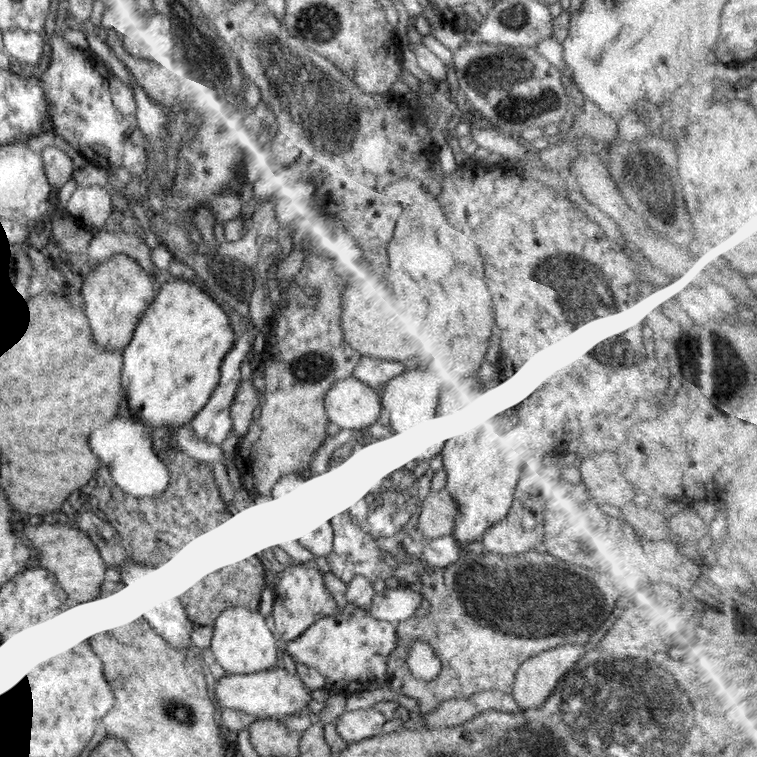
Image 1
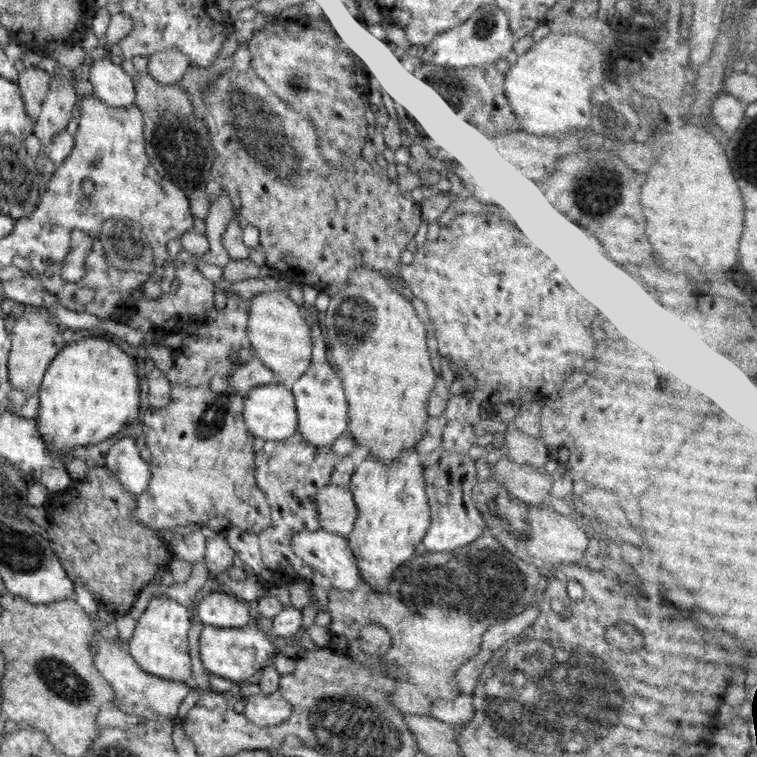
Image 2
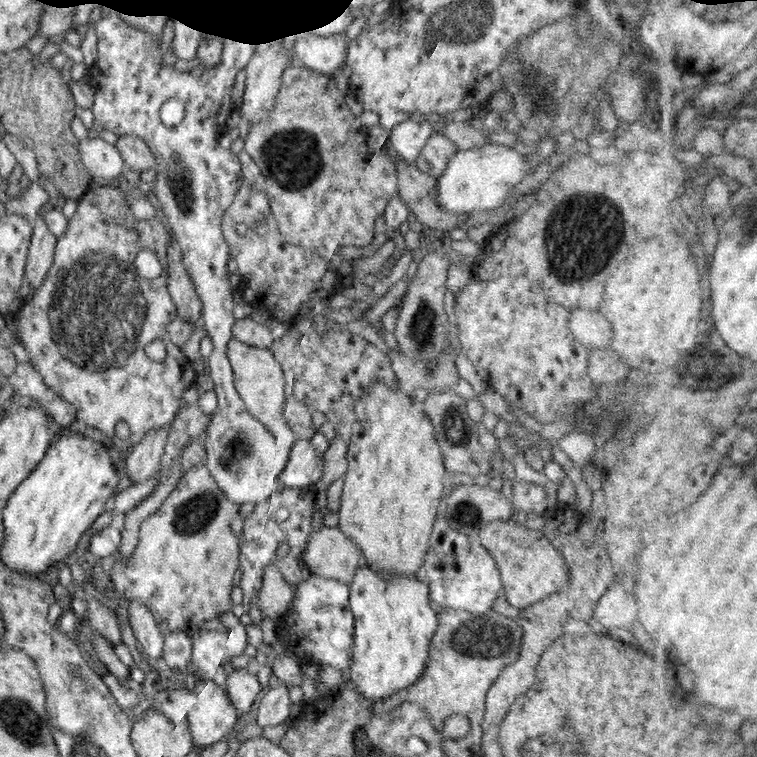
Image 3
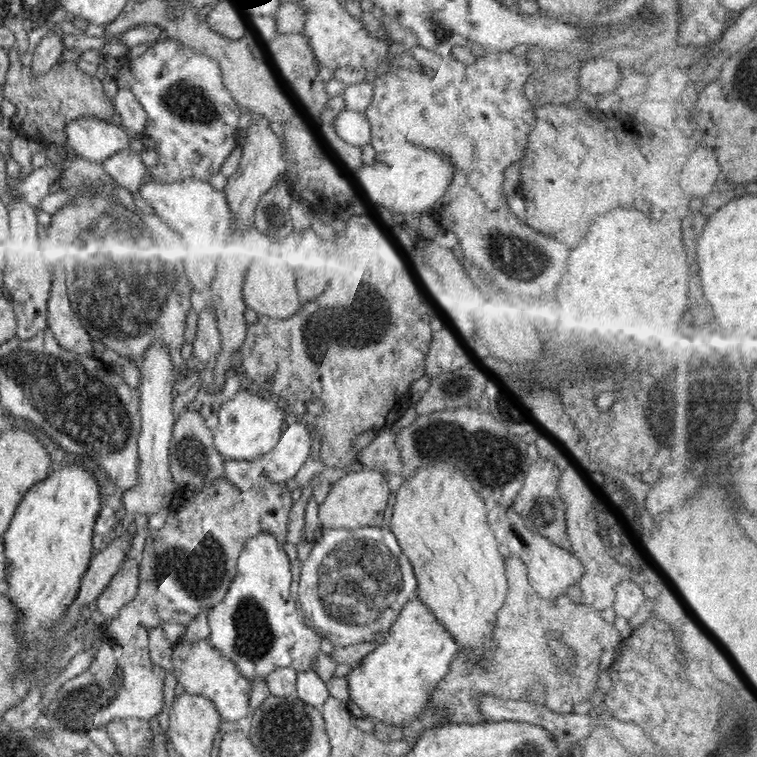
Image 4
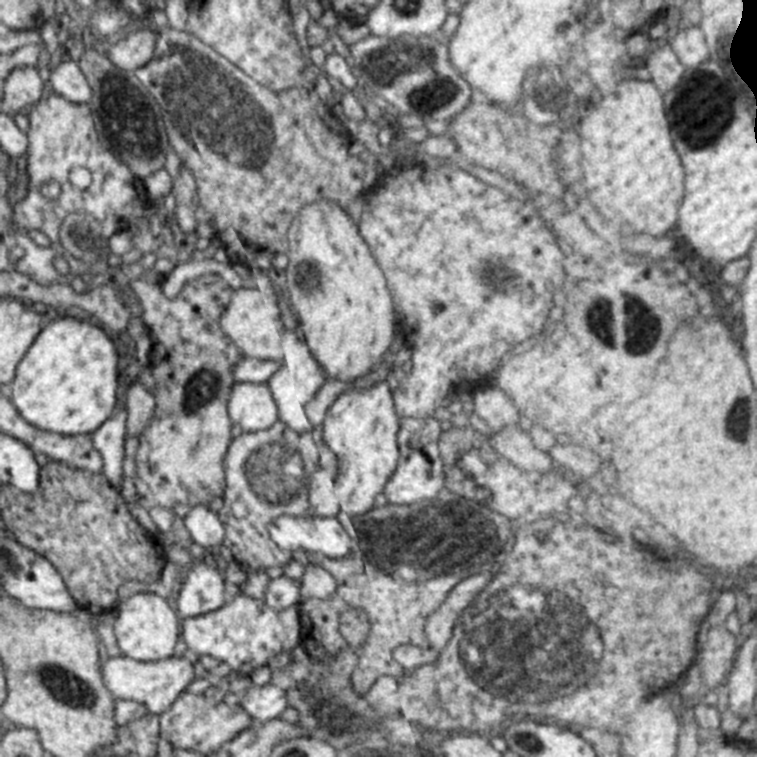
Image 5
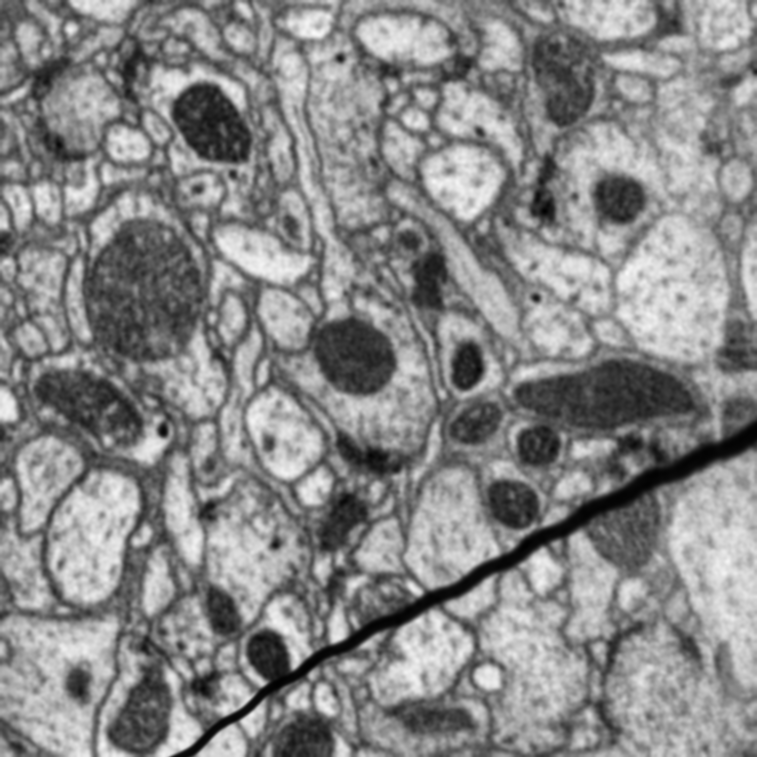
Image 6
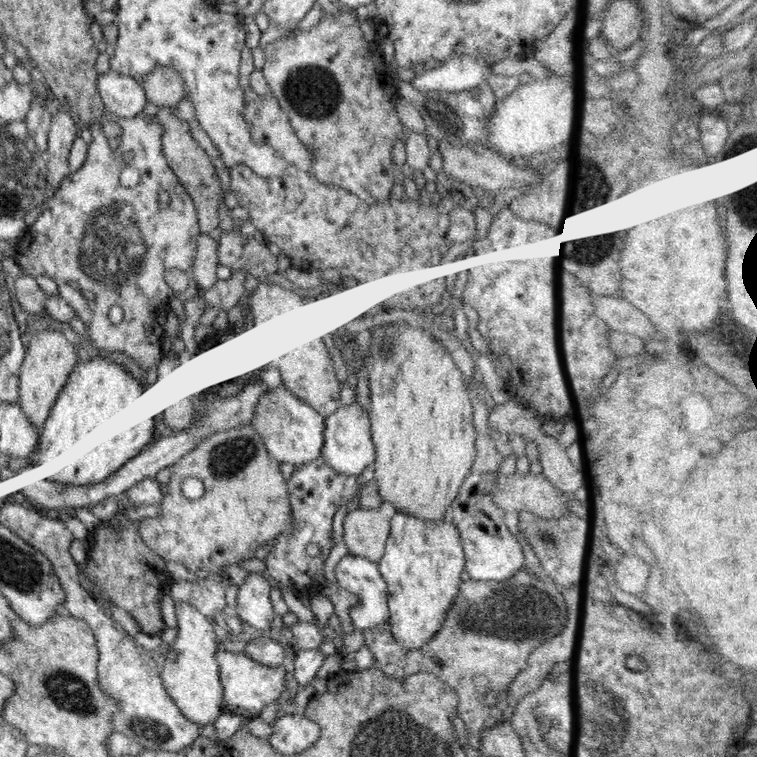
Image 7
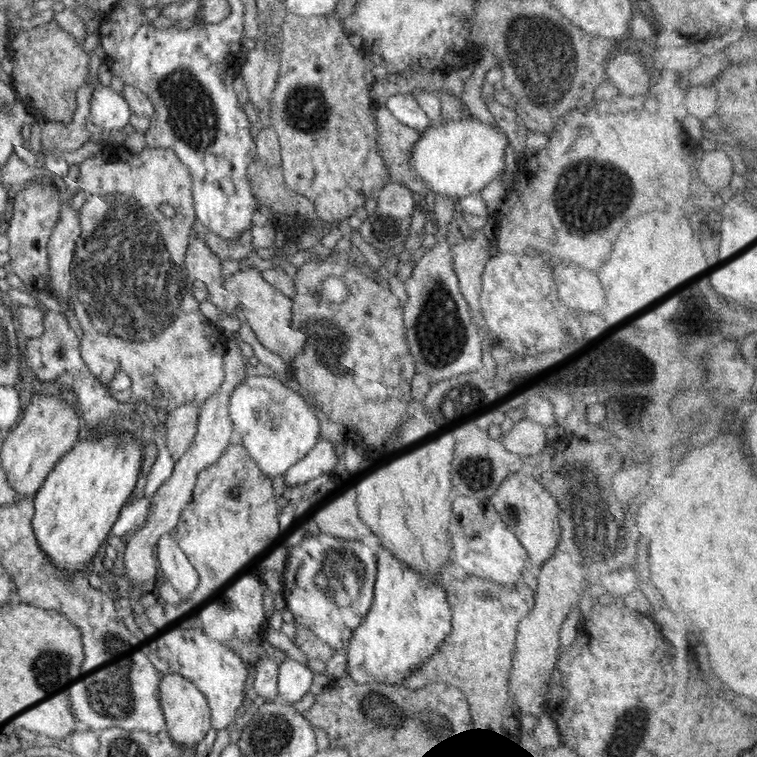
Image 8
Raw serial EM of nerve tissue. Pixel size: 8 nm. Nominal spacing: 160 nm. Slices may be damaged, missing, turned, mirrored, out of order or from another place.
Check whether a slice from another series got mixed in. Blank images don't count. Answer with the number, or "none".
none

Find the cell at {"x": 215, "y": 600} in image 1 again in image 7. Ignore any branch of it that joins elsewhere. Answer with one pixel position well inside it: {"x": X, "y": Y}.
{"x": 121, "y": 567}

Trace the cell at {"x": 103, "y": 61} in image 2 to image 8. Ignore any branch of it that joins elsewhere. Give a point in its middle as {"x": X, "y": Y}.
{"x": 108, "y": 109}

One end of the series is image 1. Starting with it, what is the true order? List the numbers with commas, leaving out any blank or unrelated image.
1, 5, 2, 7, 3, 8, 6, 4

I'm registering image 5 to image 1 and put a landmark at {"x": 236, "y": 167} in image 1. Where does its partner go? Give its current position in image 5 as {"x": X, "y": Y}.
{"x": 125, "y": 184}

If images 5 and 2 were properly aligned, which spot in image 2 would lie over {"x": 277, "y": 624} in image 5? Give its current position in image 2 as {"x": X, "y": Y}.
{"x": 292, "y": 637}

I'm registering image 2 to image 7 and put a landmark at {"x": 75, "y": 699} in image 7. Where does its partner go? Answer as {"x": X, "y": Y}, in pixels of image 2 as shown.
{"x": 46, "y": 674}

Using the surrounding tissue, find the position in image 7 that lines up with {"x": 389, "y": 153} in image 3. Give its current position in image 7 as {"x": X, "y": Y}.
{"x": 404, "y": 108}

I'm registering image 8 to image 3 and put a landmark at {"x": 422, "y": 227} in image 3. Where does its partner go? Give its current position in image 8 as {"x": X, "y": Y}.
{"x": 431, "y": 196}

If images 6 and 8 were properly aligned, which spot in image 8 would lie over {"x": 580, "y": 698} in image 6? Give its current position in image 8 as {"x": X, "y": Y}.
{"x": 546, "y": 698}

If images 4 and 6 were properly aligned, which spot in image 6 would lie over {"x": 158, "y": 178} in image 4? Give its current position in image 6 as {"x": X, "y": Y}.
{"x": 186, "y": 197}

